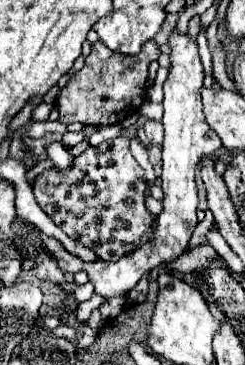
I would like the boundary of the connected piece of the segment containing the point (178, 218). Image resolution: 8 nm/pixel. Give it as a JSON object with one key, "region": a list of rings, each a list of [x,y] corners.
{"region":[[[176,29],[170,33],[168,39],[170,45],[170,69],[168,69],[168,79],[164,81],[164,143],[162,143],[162,189],[164,189],[164,211],[158,215],[158,227],[156,227],[156,241],[146,241],[138,249],[134,249],[130,255],[118,259],[118,261],[94,261],[86,263],[74,255],[70,255],[60,241],[46,237],[32,225],[28,225],[28,235],[34,235],[50,255],[58,261],[62,271],[78,273],[84,271],[88,275],[88,281],[94,285],[96,295],[100,297],[120,297],[126,295],[138,281],[140,277],[148,271],[158,267],[160,263],[170,263],[178,259],[184,249],[188,247],[188,241],[192,237],[194,227],[198,225],[196,219],[196,205],[198,205],[198,195],[196,195],[196,183],[194,183],[194,169],[200,161],[202,155],[206,153],[216,153],[222,147],[220,137],[210,131],[210,127],[204,121],[204,111],[202,111],[202,99],[200,99],[200,89],[202,89],[202,79],[204,79],[204,69],[200,63],[198,55],[198,43],[190,39],[188,35],[178,33]]]}

